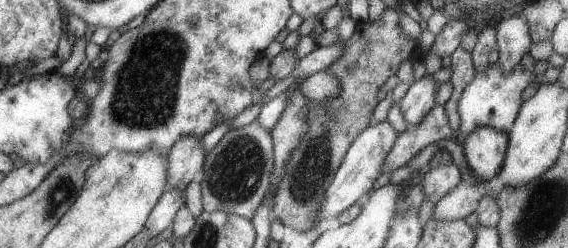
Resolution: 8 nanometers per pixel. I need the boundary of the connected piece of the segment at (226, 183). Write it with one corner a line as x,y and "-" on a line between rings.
259,120
227,131
205,157
203,180
198,185
202,189
203,209
230,212
251,220
270,188
273,155
272,133

